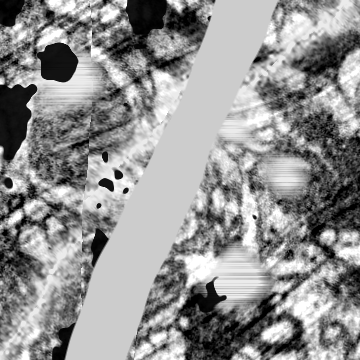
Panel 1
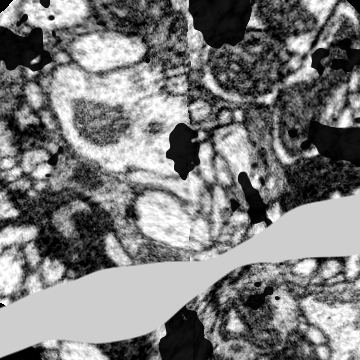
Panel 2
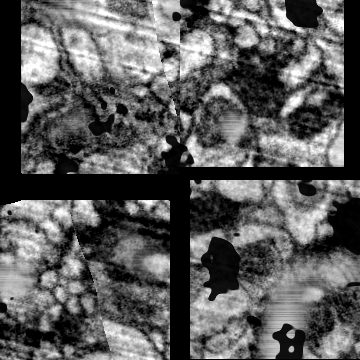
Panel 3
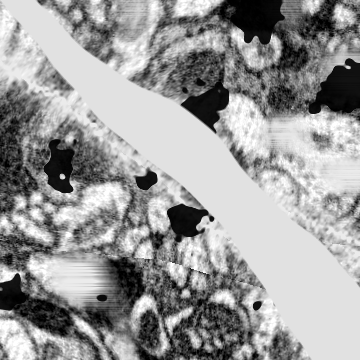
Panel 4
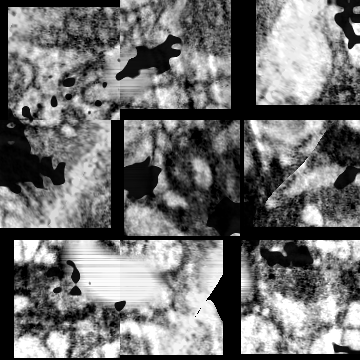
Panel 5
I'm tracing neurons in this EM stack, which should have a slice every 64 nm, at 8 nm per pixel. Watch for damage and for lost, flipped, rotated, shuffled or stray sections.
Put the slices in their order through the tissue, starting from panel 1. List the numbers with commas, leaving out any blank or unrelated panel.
1, 5, 2, 3, 4

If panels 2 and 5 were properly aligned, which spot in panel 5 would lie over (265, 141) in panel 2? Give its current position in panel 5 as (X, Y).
(32, 135)

